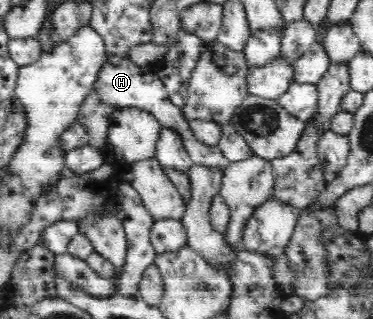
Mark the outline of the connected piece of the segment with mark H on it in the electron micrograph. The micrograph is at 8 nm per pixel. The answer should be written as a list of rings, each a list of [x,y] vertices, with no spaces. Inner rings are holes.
[[[108,55],[108,63],[104,65],[104,69],[98,75],[98,81],[94,83],[94,92],[96,95],[101,95],[107,102],[122,108],[136,108],[151,113],[164,130],[170,130],[180,138],[194,164],[223,167],[223,169],[230,165],[218,147],[205,145],[194,136],[194,133],[189,129],[184,112],[171,102],[155,71],[146,71],[144,68],[134,65],[130,59],[124,60]]]

